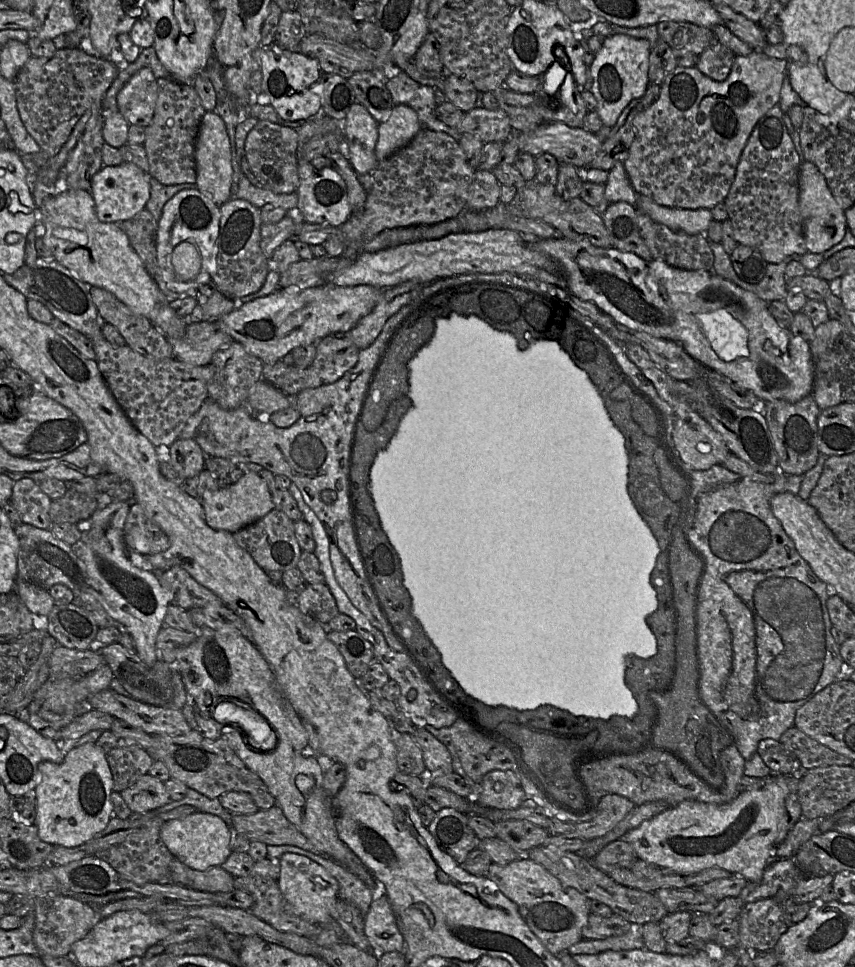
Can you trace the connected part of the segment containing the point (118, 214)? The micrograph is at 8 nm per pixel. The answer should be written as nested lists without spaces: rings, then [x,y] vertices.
[[[133,163],[103,165],[93,176],[90,187],[98,219],[101,222],[118,223],[130,219],[143,210],[150,197],[150,177]]]

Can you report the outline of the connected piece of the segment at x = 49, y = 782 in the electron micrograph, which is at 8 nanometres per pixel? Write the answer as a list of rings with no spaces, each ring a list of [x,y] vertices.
[[[86,743],[65,754],[62,763],[42,761],[38,765],[38,783],[34,789],[36,799],[36,818],[34,825],[39,838],[51,845],[77,847],[90,841],[101,832],[113,816],[111,793],[113,777],[103,750],[96,743]]]

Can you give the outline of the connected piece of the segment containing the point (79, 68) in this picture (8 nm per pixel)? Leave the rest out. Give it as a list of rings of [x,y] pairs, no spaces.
[[[80,47],[58,49],[52,57],[31,56],[14,79],[19,116],[28,133],[47,156],[47,163],[38,168],[36,188],[49,195],[68,190],[54,186],[69,153],[85,130],[94,113],[101,111],[102,100],[119,74],[109,60],[86,54]]]

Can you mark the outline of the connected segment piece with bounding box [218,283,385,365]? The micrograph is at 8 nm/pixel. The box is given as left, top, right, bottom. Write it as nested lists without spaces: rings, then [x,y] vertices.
[[[331,283],[307,289],[290,286],[277,289],[269,295],[242,304],[239,308],[222,316],[218,323],[233,341],[242,344],[249,353],[260,359],[264,365],[272,365],[282,360],[287,353],[296,347],[315,345],[327,336],[342,334],[352,329],[363,316],[372,310],[379,301],[383,290],[385,289],[370,285],[337,286]]]

